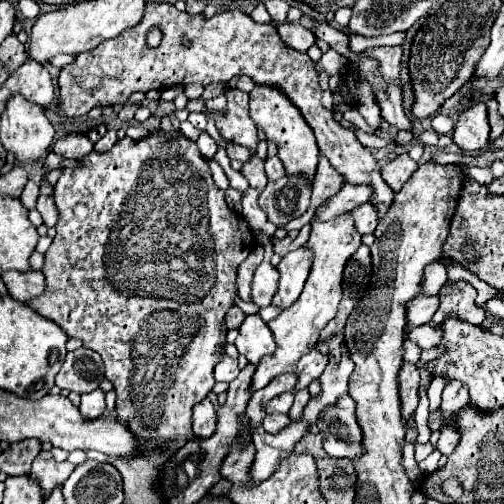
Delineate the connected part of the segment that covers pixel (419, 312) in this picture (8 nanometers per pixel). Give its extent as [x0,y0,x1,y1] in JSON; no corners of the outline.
[405,294,439,332]

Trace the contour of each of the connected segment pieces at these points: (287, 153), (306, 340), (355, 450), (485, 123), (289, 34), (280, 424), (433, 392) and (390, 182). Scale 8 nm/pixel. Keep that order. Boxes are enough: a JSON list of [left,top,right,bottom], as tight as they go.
[[249,84,319,176],[249,214,361,394],[317,396,363,460],[453,102,489,152],[277,22,317,52],[263,414,291,434],[427,376,445,413],[381,154,417,192]]

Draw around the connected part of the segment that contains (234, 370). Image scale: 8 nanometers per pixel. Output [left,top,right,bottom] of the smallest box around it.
[215,356,239,382]

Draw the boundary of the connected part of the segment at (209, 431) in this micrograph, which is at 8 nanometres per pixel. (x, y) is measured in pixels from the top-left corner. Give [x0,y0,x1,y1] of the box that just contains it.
[193,400,215,438]

